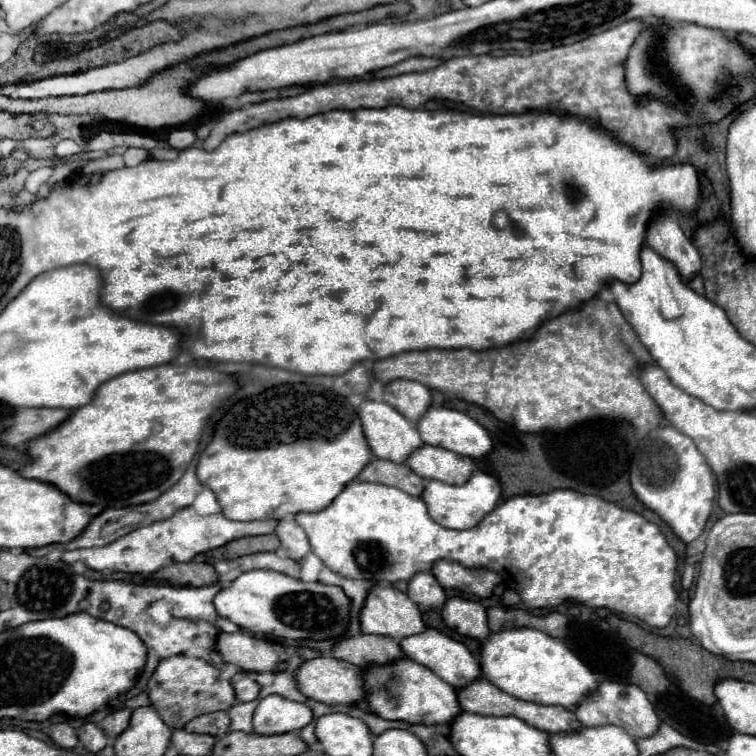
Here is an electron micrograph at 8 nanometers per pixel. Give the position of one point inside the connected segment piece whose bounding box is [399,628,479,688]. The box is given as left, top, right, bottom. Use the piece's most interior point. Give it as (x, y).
(451, 661)

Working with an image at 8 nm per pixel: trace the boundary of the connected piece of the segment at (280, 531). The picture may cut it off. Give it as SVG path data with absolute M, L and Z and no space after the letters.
M279 520L275 534L281 540L281 550L287 558L293 560L301 560L303 556L307 556L311 552L307 534L303 532L303 528L299 524L295 524L293 520Z

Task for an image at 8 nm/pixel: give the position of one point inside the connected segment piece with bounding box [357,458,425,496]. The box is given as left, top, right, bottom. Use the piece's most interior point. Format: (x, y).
(399, 476)

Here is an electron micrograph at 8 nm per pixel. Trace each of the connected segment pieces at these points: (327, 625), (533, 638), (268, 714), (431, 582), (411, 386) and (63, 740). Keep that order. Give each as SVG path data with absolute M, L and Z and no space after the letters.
M251 570L237 576L215 594L213 604L219 616L235 622L243 630L277 638L337 640L349 624L349 598L341 588L319 582L305 584L273 570Z
M507 628L487 636L481 644L481 676L519 700L559 704L569 710L599 684L597 676L577 658L570 644L535 628Z
M279 694L263 698L253 716L253 728L257 734L285 734L305 728L313 720L309 706L287 700Z
M417 572L407 582L407 596L425 610L433 606L443 606L443 602L447 600L445 590L439 586L435 576L431 576L431 572Z
M393 380L383 386L383 400L411 422L417 422L431 406L429 388L415 380Z
M65 722L53 724L49 736L51 736L53 744L59 746L59 748L73 748L73 746L77 744L77 734L75 734L75 730L73 730L69 724L65 724Z

